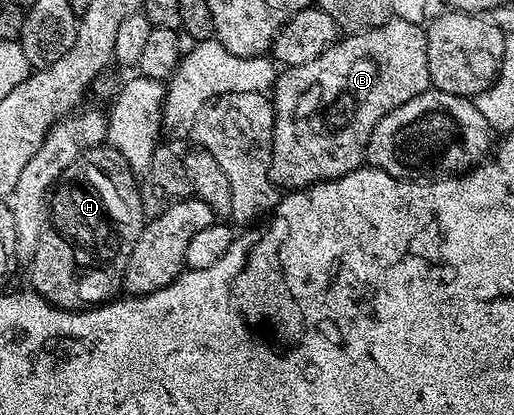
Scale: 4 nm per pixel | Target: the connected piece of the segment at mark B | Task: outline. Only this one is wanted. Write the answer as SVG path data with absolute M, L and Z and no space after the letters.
M397 16L375 30L339 37L334 45L316 56L316 60L308 60L308 64L285 67L272 87L274 135L270 179L275 186L289 192L363 169L372 128L376 128L392 108L400 108L400 104L428 89L431 84L426 31L419 23Z

